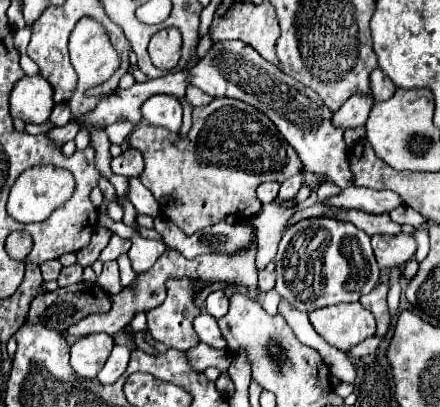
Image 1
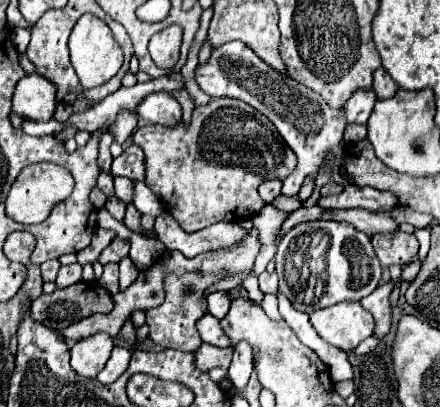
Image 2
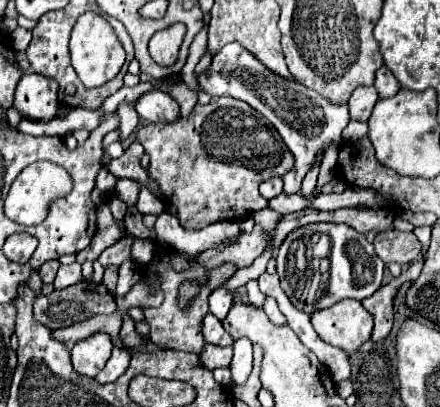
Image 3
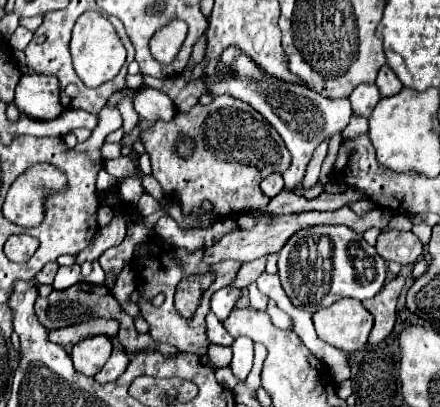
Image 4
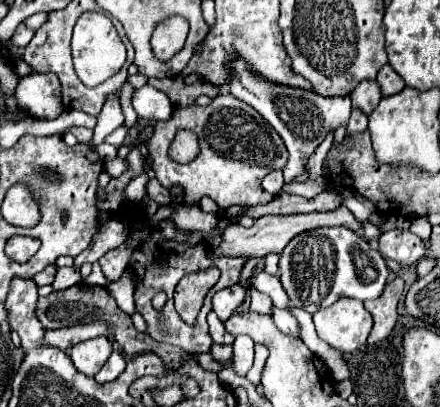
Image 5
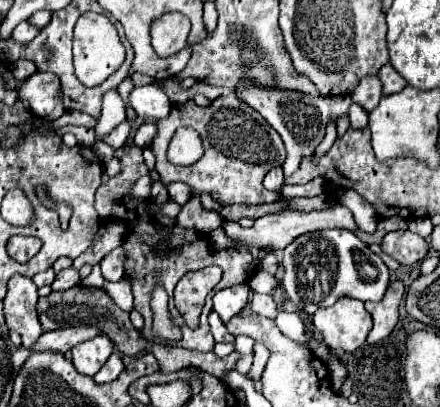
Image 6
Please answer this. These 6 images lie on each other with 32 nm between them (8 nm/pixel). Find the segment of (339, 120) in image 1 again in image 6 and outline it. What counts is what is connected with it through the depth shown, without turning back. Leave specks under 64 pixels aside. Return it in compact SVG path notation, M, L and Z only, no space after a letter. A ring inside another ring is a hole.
M374 74L374 76L364 76L350 96L352 96L352 102L360 104L360 106L366 108L368 112L370 112L372 108L376 108L378 102L380 102L380 98L382 98L382 82L380 82L378 74Z

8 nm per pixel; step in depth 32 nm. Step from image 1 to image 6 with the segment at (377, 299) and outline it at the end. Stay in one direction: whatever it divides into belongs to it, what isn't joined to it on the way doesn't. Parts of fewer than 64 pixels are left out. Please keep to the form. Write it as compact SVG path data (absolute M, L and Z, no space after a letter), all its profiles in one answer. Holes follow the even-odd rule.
M396 280L390 284L384 300L366 302L366 310L374 318L374 328L368 334L370 344L384 340L394 330L394 326L398 322L398 306L400 306L402 294L404 294L404 284L400 280Z

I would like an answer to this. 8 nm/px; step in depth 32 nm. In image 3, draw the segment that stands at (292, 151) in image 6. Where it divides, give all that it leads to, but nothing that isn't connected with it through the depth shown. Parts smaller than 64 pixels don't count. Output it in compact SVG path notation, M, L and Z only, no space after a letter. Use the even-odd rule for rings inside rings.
M240 44L224 46L212 58L210 68L198 76L198 82L210 96L232 96L248 102L272 126L276 126L278 134L294 154L294 166L284 174L284 192L296 194L300 190L302 178L316 160L316 152L324 144L328 146L334 140L342 140L342 130L350 122L348 102L334 104L300 82L284 80L282 76L270 74L268 68L264 68L252 54L242 54L242 50L244 48L240 48Z

